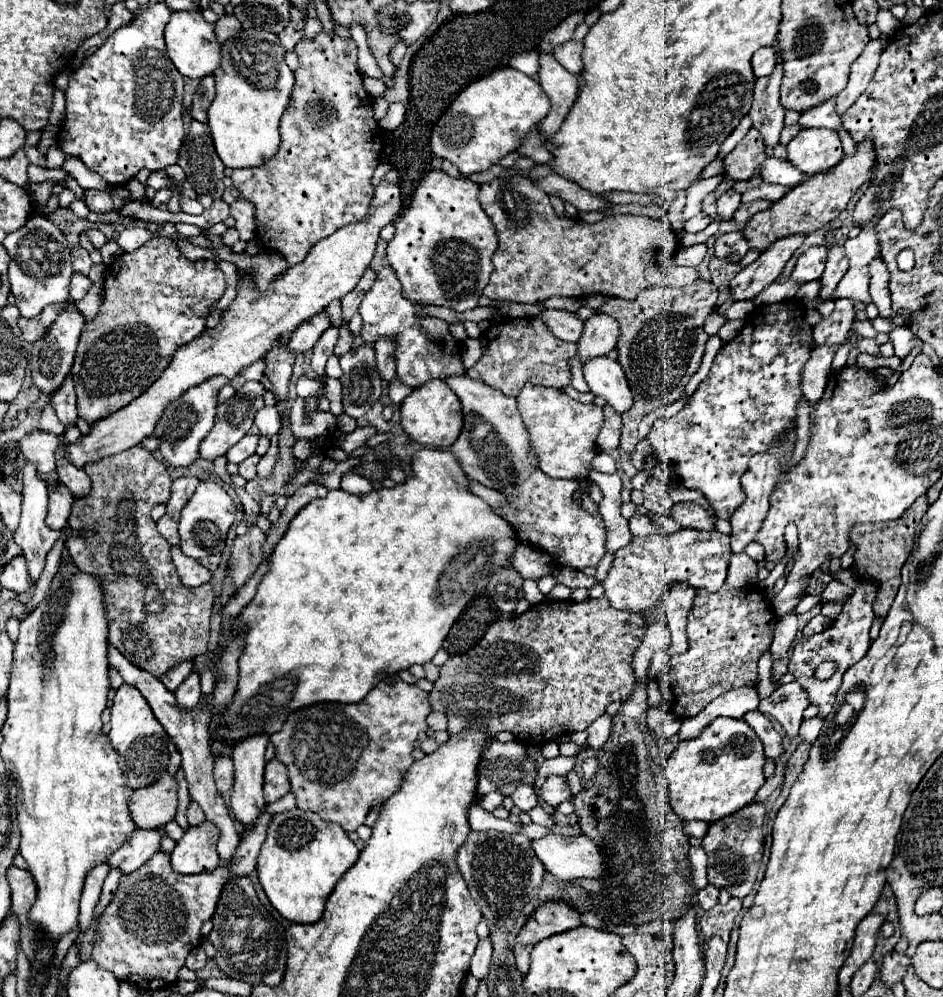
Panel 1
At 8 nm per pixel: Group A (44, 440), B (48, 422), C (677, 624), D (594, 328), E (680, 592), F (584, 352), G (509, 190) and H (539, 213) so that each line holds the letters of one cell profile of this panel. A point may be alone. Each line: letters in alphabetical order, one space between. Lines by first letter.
A
B
C E
D F
G H

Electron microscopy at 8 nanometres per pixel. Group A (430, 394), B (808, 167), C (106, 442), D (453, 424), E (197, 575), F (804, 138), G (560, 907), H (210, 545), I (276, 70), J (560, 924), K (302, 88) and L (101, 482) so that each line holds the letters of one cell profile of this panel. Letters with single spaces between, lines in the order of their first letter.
A D
B F
C
E
G J
H
I
K
L

